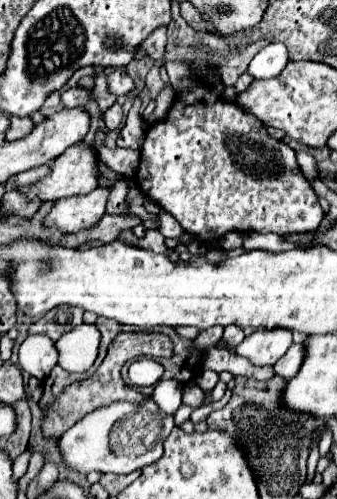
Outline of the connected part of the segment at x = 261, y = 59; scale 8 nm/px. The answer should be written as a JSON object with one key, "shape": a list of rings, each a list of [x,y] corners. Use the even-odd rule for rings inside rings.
{"shape":[[[274,42],[264,46],[250,62],[248,66],[248,74],[254,78],[274,78],[276,74],[280,74],[284,70],[284,66],[288,64],[288,50],[286,46]]]}

